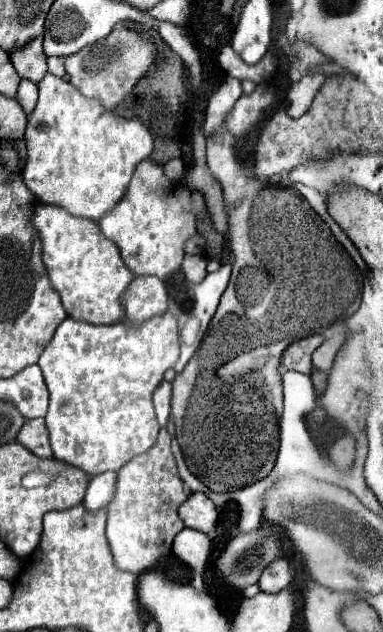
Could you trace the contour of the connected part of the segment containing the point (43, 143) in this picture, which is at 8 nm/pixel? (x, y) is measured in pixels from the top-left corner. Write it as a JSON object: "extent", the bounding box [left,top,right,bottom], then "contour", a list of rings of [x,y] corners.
{"extent":[22,73,154,221],"contour":[[[46,73],[38,83],[38,89],[40,97],[36,109],[28,117],[24,133],[28,149],[28,161],[22,171],[24,183],[40,203],[58,205],[76,217],[100,221],[124,197],[136,165],[152,153],[154,143],[150,131],[138,119],[126,119],[114,111],[106,111],[100,99],[84,97],[70,81],[52,73]]]}

